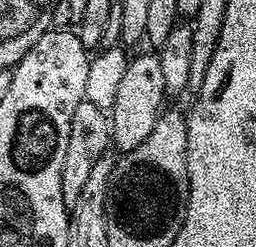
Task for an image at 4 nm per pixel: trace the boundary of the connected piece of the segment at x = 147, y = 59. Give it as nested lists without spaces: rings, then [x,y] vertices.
[[[159,54],[152,55],[132,55],[126,65],[126,73],[122,73],[122,82],[118,85],[118,94],[114,96],[114,105],[110,112],[110,122],[112,124],[112,143],[117,152],[123,153],[138,149],[138,145],[142,145],[142,141],[146,141],[146,137],[150,137],[150,133],[154,130],[154,125],[158,121],[158,117],[165,110],[166,104],[164,99],[168,95],[166,89],[166,80],[162,74],[162,61]]]

